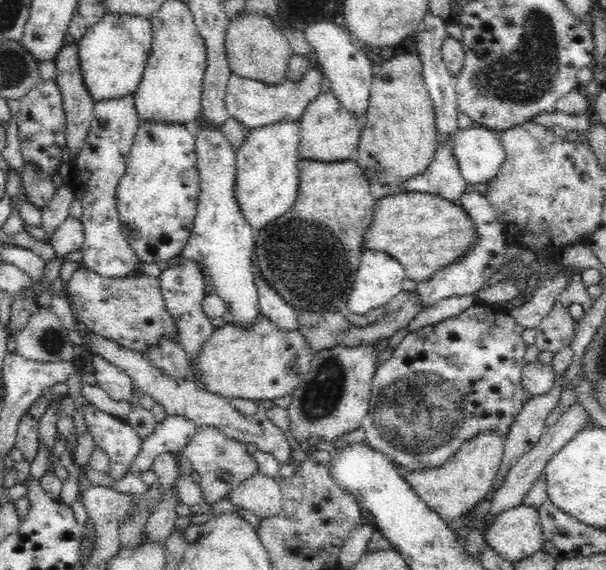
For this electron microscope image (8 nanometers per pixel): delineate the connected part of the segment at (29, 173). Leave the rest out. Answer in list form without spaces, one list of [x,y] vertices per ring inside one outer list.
[[[24,161],[21,177],[23,178],[23,188],[30,204],[43,207],[50,202],[50,198],[56,192],[56,186],[52,183],[50,175],[46,175],[36,163]]]

